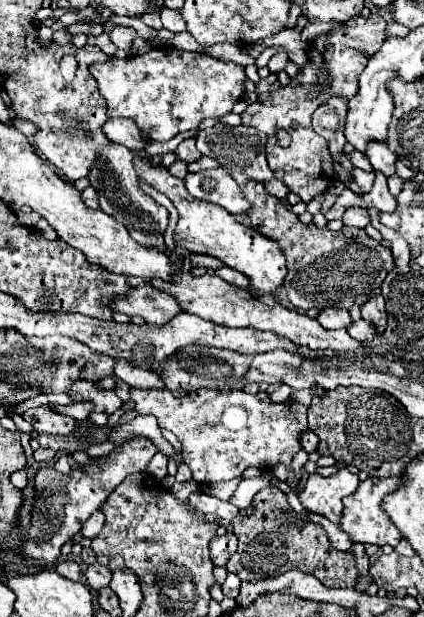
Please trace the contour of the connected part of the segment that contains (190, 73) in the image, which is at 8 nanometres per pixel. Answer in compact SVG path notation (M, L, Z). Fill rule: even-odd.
M151 49L145 55L131 55L125 59L107 59L103 63L91 65L91 75L99 85L99 93L107 101L109 117L127 117L135 121L145 139L169 141L177 133L195 129L195 123L201 123L207 117L221 117L231 113L233 105L243 95L243 81L247 79L245 69L231 61L221 61L205 53L189 53L179 49Z

